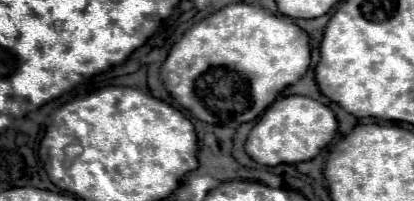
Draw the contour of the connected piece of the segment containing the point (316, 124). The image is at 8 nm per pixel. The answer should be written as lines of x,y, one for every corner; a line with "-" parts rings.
287,95
287,97
279,97
263,113
263,117
257,121
257,125
251,129
247,137
245,151
253,161
267,167
275,167
281,163
295,165
317,157
319,151
333,139
335,131
337,131
337,119
327,105
311,97

